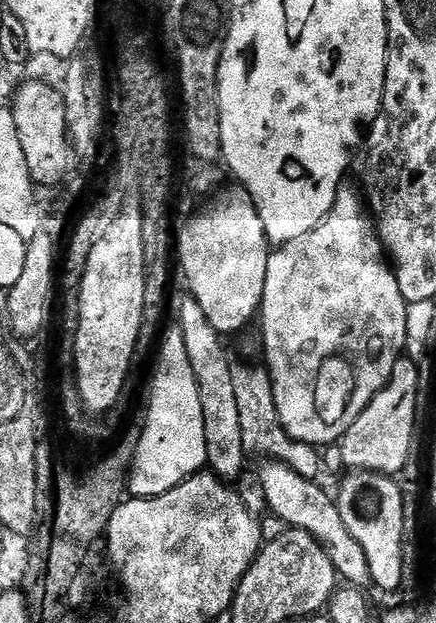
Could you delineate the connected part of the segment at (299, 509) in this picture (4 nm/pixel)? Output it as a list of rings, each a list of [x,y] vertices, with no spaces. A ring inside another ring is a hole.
[[[268,461],[264,468],[260,471],[260,487],[264,490],[264,499],[268,502],[268,507],[284,522],[289,528],[305,531],[310,533],[328,552],[331,563],[335,566],[337,576],[351,586],[366,589],[373,582],[370,577],[370,567],[366,562],[366,555],[362,550],[362,545],[354,540],[350,535],[350,531],[346,529],[345,522],[342,521],[340,511],[336,507],[336,500],[330,494],[327,495],[322,488],[319,487],[319,482],[302,477],[293,467],[288,467],[287,464],[279,461]]]

